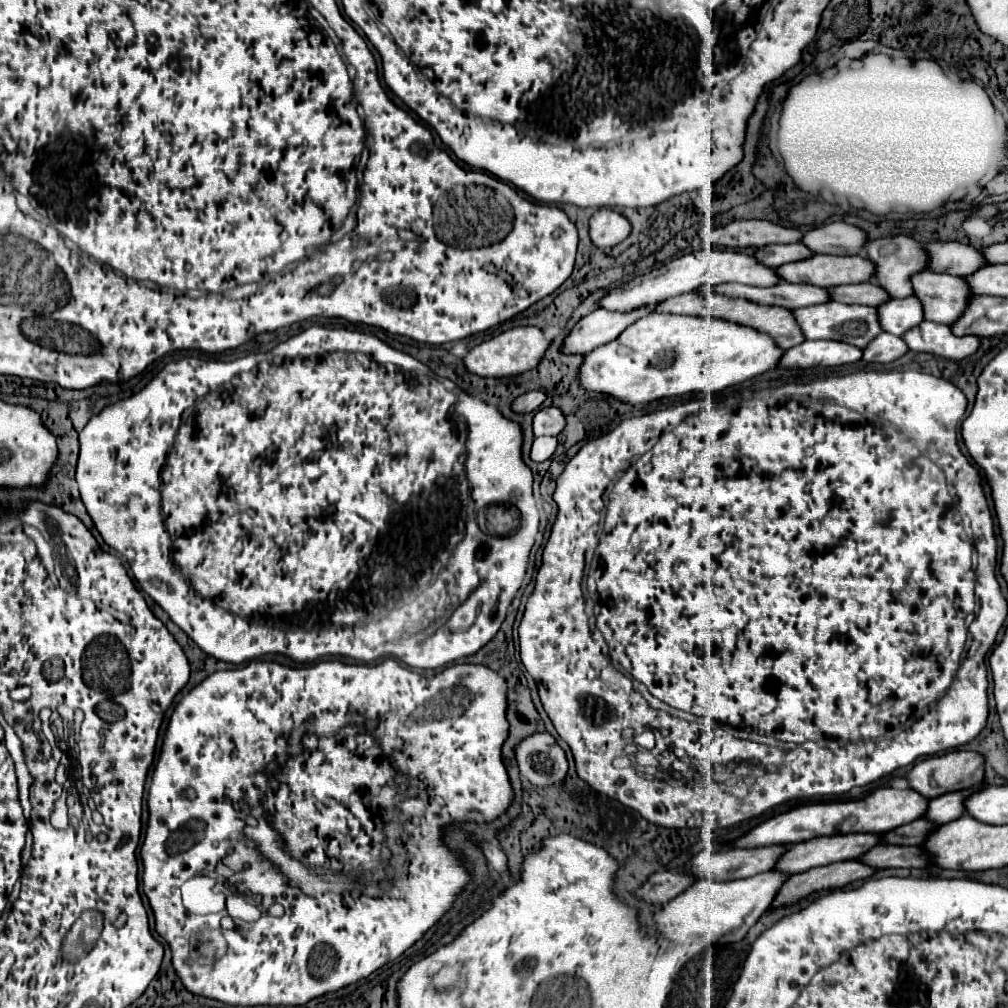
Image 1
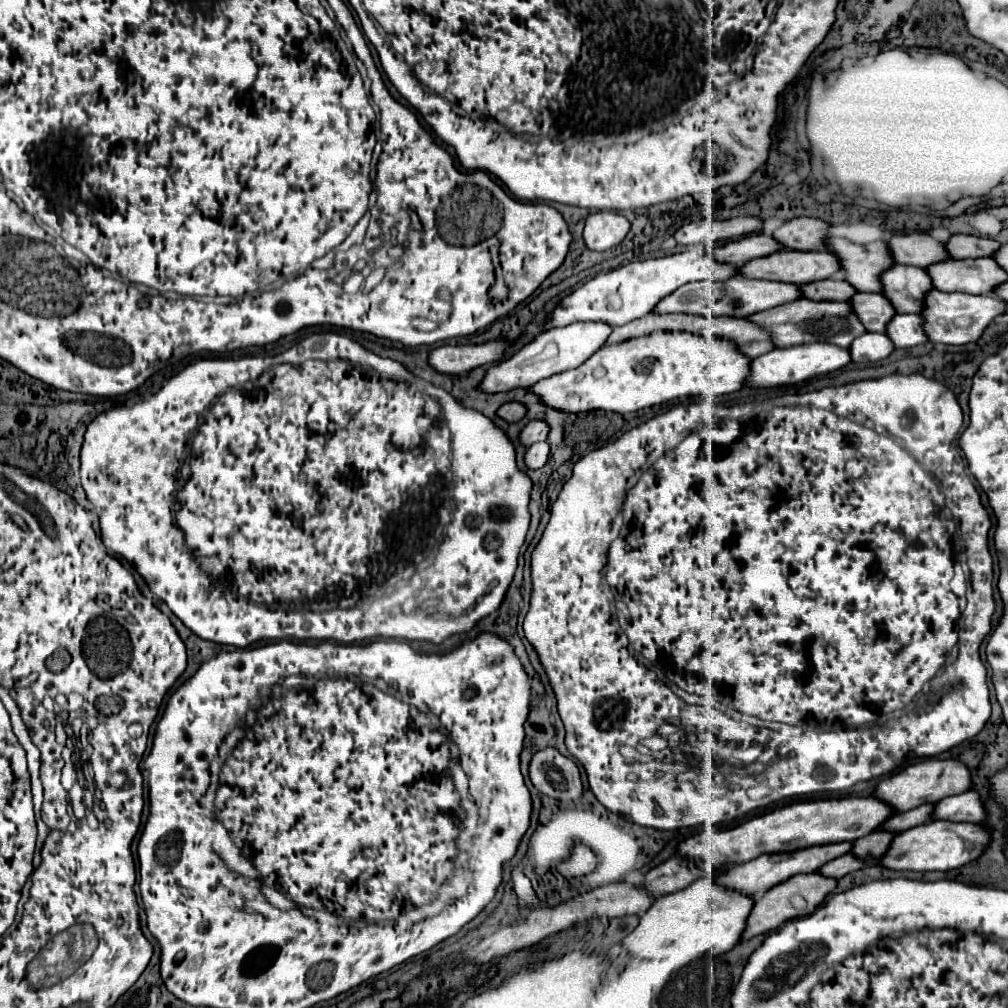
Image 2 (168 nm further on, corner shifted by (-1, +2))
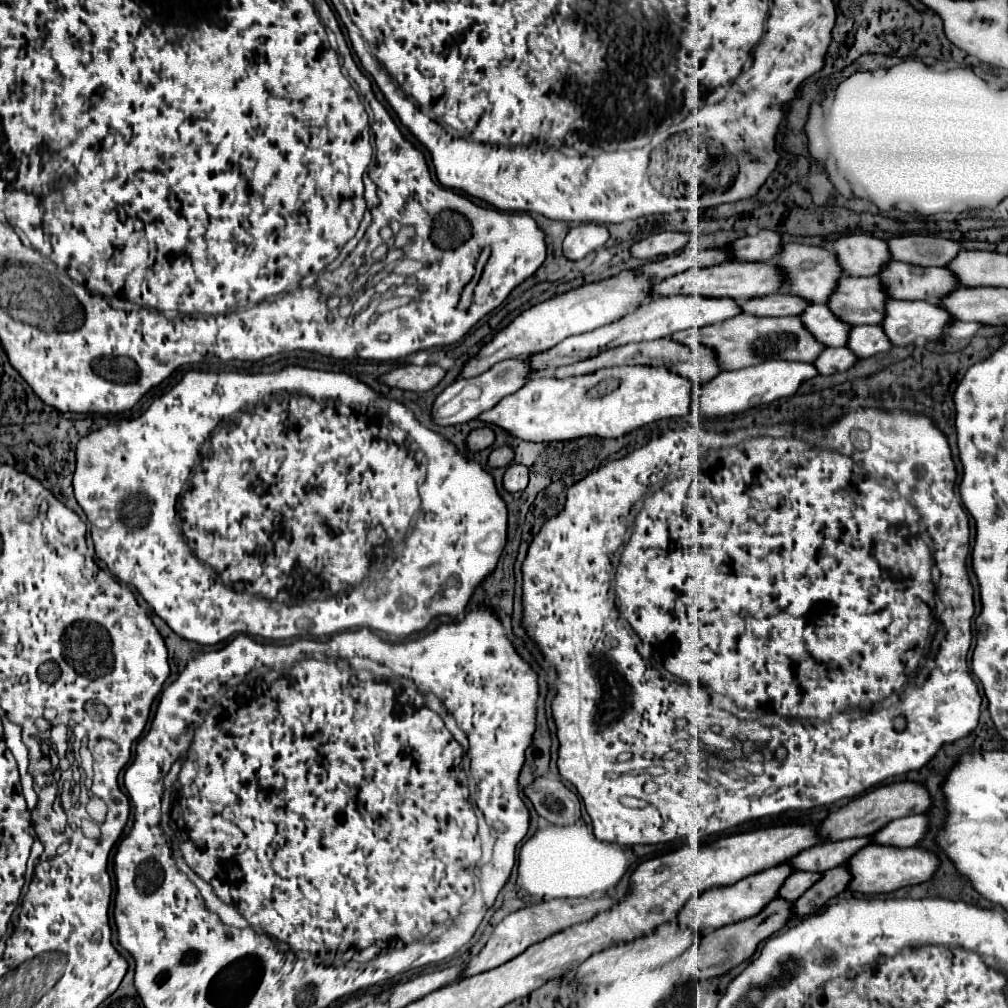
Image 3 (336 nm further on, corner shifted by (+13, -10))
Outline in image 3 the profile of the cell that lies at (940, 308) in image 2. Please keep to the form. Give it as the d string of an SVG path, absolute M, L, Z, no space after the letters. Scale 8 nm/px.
M889 299L885 311L887 315L881 327L897 347L907 347L919 337L929 343L939 343L945 329L953 323L953 317L945 307L929 301Z

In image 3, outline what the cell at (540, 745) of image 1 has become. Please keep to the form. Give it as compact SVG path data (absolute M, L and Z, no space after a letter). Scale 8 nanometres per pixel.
M537 777L523 791L533 803L535 811L553 825L571 825L581 817L579 797L559 779Z

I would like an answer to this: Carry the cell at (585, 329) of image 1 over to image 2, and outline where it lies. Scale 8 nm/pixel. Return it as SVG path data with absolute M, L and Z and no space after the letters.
M573 323L567 327L557 327L539 333L531 343L521 347L517 353L513 353L509 359L499 361L497 365L491 365L477 385L481 393L493 395L493 393L507 393L519 387L531 387L533 383L547 379L551 375L557 375L567 369L579 367L583 361L587 361L595 351L601 349L601 345L607 341L611 333L611 327L605 323Z

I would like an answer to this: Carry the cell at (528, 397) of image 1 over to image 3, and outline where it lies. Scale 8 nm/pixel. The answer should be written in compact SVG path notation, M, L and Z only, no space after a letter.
M479 427L479 429L473 429L467 437L467 445L471 451L481 451L485 447L491 447L495 443L495 433L493 429L489 427Z

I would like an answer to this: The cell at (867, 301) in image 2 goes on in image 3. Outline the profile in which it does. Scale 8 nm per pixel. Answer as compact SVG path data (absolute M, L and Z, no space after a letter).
M813 305L809 313L803 313L801 319L809 325L809 331L819 339L825 341L827 347L845 347L849 341L851 325L841 321L827 305Z

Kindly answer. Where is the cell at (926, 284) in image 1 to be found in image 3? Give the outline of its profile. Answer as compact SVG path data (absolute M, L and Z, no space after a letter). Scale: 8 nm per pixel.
M843 277L829 307L851 325L881 325L887 299L881 277Z

